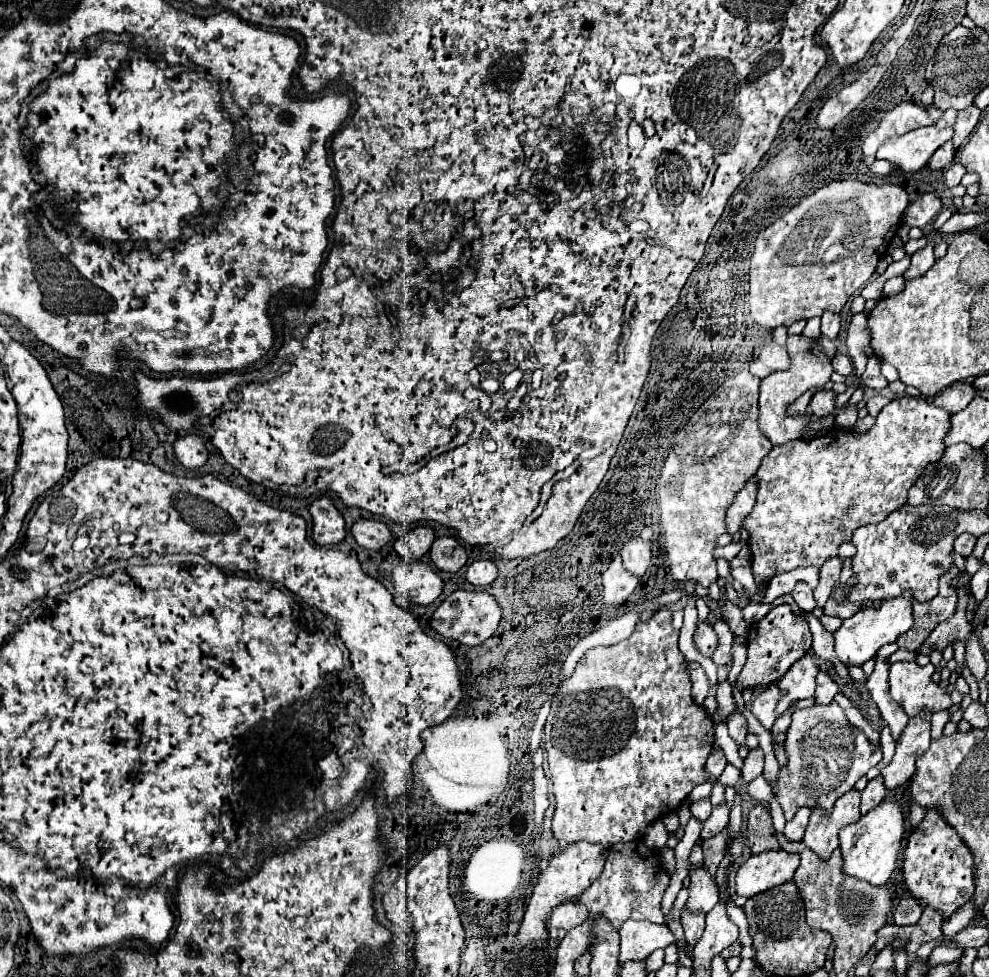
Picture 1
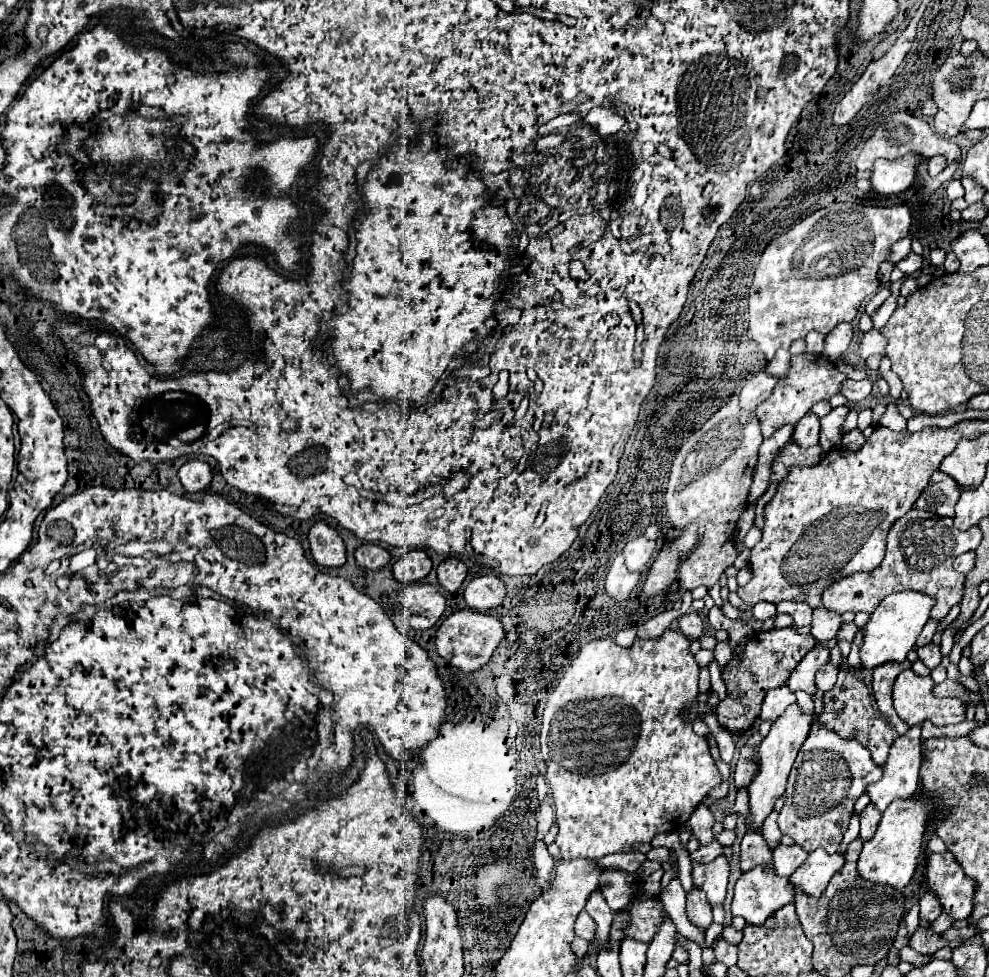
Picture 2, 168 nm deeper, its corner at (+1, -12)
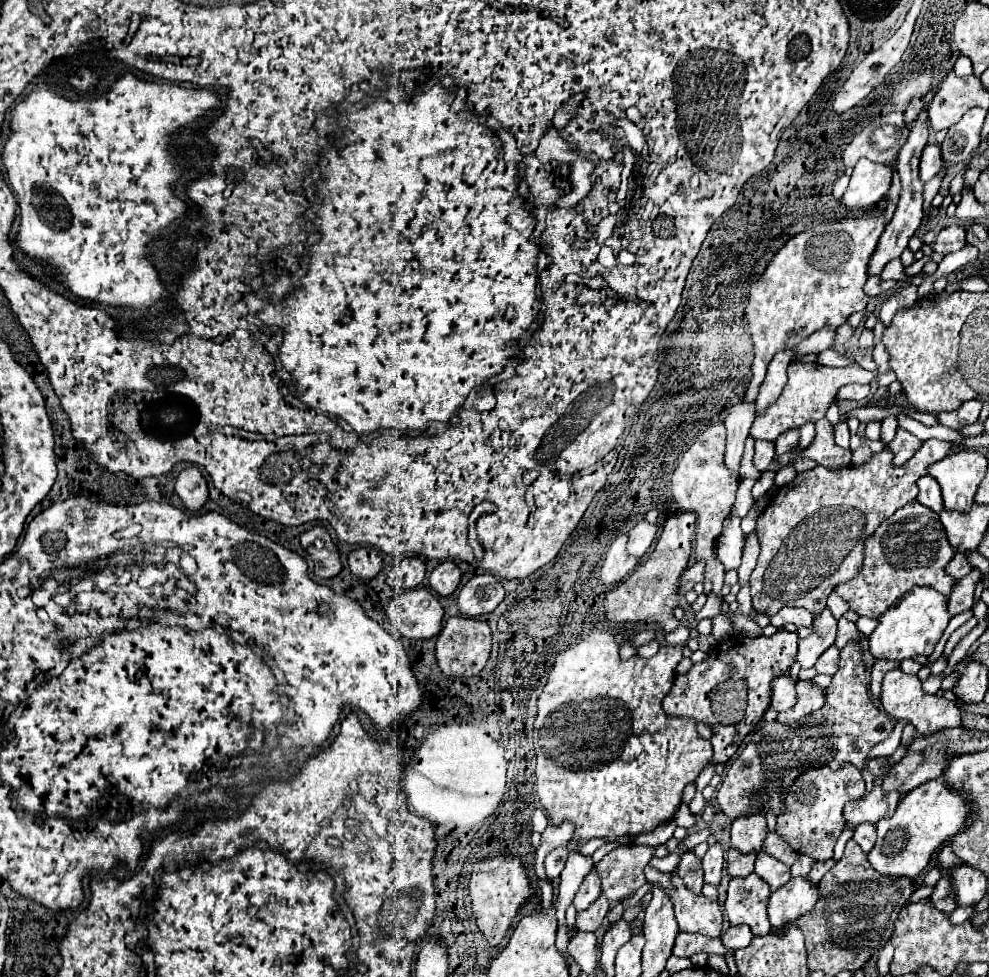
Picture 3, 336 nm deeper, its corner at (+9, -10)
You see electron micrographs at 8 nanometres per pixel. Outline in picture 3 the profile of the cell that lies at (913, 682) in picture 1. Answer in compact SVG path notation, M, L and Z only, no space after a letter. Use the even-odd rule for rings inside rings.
M900 668L886 672L884 682L882 682L880 702L882 702L882 706L884 706L884 710L888 712L890 718L894 718L894 720L908 720L910 724L914 724L914 728L922 736L930 736L932 732L936 732L940 728L956 728L962 722L960 710L958 710L958 706L954 702L946 700L944 696L926 694L922 690L920 678L914 676L914 674L904 674Z

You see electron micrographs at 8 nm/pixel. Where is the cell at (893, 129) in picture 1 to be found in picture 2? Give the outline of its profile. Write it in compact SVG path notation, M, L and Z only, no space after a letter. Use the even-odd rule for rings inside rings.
M896 112L886 120L886 124L878 126L874 136L866 142L866 146L862 148L862 154L856 160L856 168L858 170L870 170L876 158L894 160L894 158L904 156L909 152L922 152L926 158L932 158L936 154L944 154L948 162L956 162L956 160L960 162L960 146L956 142L940 138L926 120L922 120L914 114L908 114L908 112Z

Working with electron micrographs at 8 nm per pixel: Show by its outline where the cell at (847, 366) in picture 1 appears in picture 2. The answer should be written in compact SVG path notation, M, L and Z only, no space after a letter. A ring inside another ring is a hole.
M846 380L846 384L842 384L842 394L852 400L852 402L860 402L864 398L868 398L872 392L872 380Z

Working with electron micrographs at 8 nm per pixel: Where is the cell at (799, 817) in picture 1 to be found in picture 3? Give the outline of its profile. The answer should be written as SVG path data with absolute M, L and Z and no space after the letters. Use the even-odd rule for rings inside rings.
M760 852L760 854L758 854L754 872L756 872L762 880L766 880L772 890L784 886L784 884L790 880L790 868L788 868L782 860L778 860L778 858L774 858L774 856L766 854L766 852Z

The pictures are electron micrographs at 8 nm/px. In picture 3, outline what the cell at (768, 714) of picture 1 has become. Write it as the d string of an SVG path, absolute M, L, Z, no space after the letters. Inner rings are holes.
M788 674L776 678L772 682L772 690L770 690L770 708L776 710L776 712L784 712L784 710L790 710L794 704L796 704L796 692L794 692L794 682L790 680Z

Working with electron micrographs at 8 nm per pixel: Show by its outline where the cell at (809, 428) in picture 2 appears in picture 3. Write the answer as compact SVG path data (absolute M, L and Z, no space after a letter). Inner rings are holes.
M786 430L786 434L782 434L782 438L778 438L776 442L776 454L784 454L796 448L798 440L800 440L800 430Z

